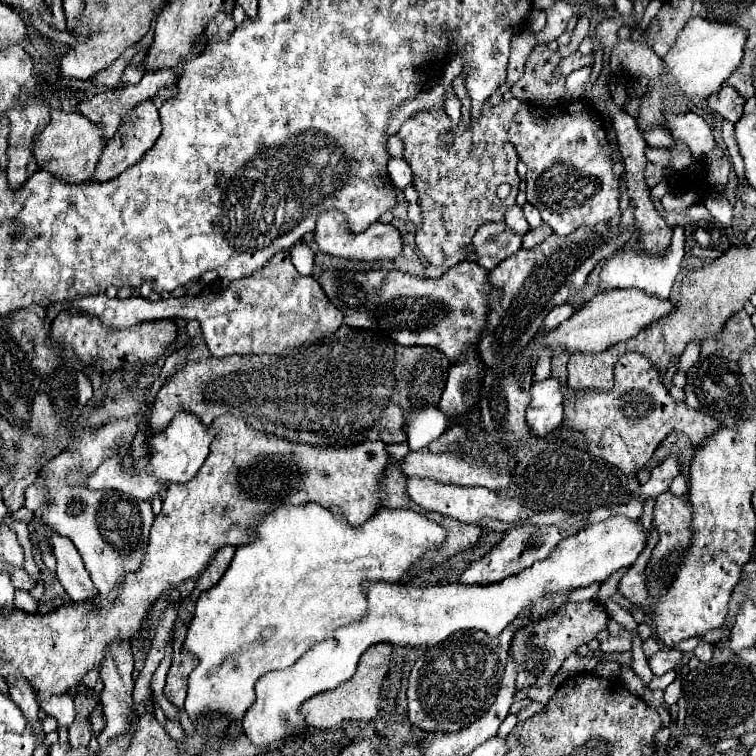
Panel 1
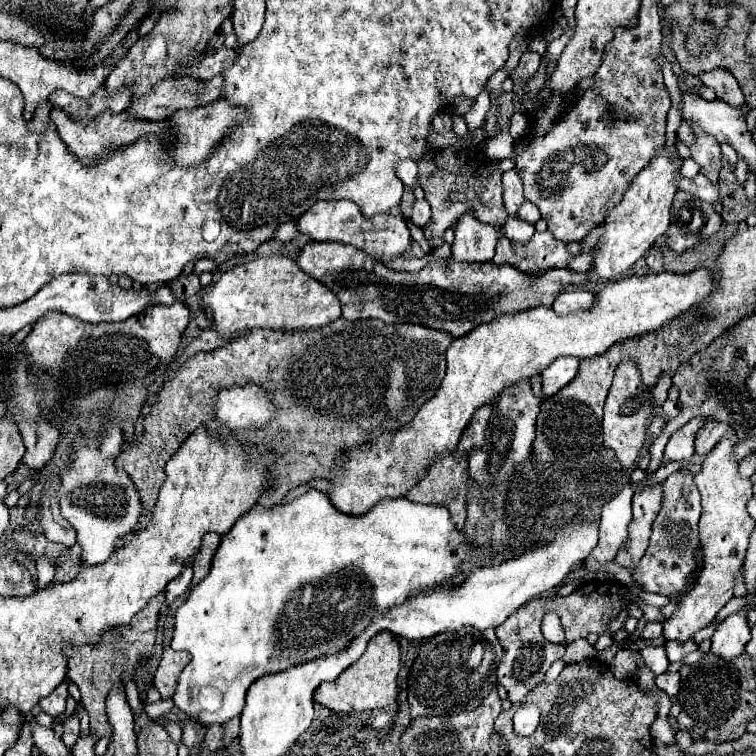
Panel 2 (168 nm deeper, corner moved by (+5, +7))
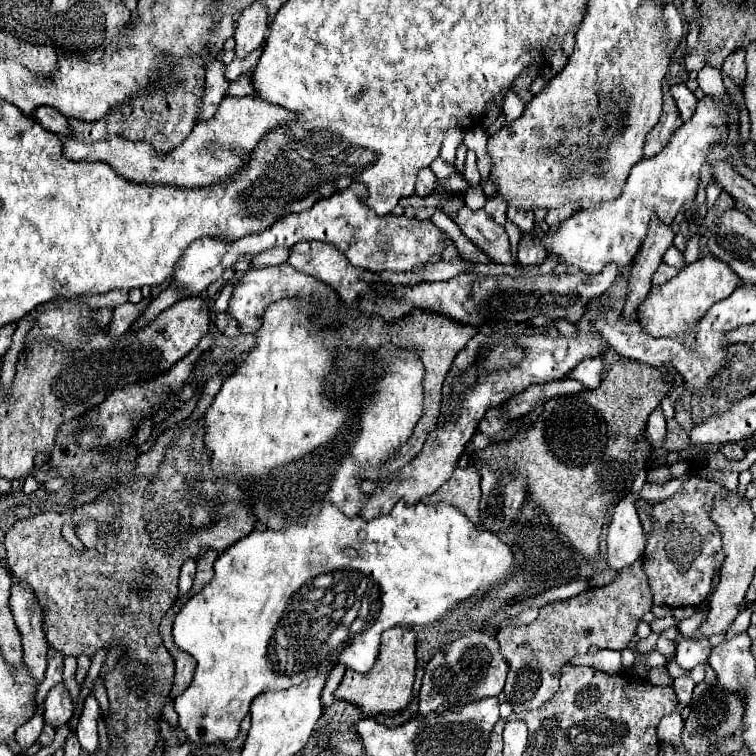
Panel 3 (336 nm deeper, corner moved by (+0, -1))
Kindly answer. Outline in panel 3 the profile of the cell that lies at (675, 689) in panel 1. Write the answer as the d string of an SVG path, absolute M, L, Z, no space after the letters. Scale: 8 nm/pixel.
M689 676L675 678L675 682L673 682L673 690L675 690L675 694L677 694L677 700L679 700L683 706L689 704L693 688L695 688L695 682L693 682Z

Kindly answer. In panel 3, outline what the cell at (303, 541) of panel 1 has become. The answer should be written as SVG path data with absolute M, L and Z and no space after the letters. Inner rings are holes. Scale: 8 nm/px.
M327 502L327 504L323 504L323 508L319 510L317 516L311 516L311 518L307 518L303 522L289 522L281 530L265 530L265 532L253 530L251 534L247 534L245 538L241 538L233 546L229 546L215 560L215 576L213 576L213 580L199 594L195 594L179 610L179 614L175 616L175 622L173 622L175 644L183 652L191 654L197 660L197 668L195 668L191 686L181 696L175 698L175 712L179 714L179 726L187 732L191 742L201 742L203 740L207 744L213 744L213 742L233 740L239 734L239 724L249 714L249 706L251 706L251 702L253 702L253 698L257 694L269 692L269 690L287 690L291 686L301 684L303 680L307 680L311 676L327 674L335 664L343 664L343 666L347 666L347 668L351 668L355 672L365 674L365 672L371 670L373 662L377 660L381 632L385 632L387 628L393 628L393 626L433 624L435 620L445 618L459 602L471 598L477 592L485 594L487 590L499 586L501 582L505 582L505 578L511 572L513 572L513 554L507 548L507 544L503 544L497 536L493 536L493 534L489 534L485 530L479 530L477 526L473 526L469 522L469 518L465 514L461 514L457 508L453 508L449 504L443 504L443 502L437 504L437 506L435 504L425 504L425 502L417 502L417 504L409 506L405 502L397 502L389 514L379 516L379 518L369 520L369 522L365 522L359 516L349 518L337 506ZM347 548L357 550L357 554L353 558L349 558L343 552ZM321 618L325 618L325 622L329 622L333 618L333 630L337 630L337 628L345 628L347 630L347 636L341 640L341 650L337 654L331 654L331 650L325 646L325 642L317 642L319 638L331 638L331 632L333 632L333 630L323 630L321 628L323 624L313 624L315 620L321 620Z

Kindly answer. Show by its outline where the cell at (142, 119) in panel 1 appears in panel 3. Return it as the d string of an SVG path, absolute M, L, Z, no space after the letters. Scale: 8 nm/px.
M213 60L211 64L207 64L207 78L203 84L203 98L201 98L197 122L209 120L215 114L217 106L225 98L227 88L229 88L229 82L223 76L223 62Z

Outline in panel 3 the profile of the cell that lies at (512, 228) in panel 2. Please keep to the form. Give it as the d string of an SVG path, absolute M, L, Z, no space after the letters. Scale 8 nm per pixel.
M523 236L519 242L519 250L517 250L517 260L523 266L537 266L543 264L543 260L547 258L547 252L543 250L543 246L539 242L535 242L529 236Z

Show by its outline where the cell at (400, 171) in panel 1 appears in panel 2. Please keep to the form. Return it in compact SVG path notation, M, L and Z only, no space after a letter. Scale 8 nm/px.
M402 160L398 164L398 170L396 170L398 178L410 186L410 188L416 188L418 186L418 164L414 160Z

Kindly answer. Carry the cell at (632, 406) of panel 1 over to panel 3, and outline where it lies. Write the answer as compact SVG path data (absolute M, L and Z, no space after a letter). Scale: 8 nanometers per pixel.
M721 444L719 450L729 458L729 460L741 460L745 456L745 450L735 446L735 444Z

